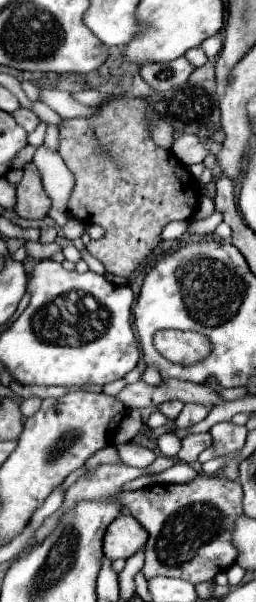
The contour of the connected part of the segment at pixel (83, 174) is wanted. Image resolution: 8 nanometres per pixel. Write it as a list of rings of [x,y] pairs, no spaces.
[[[112,99],[108,105],[100,107],[98,115],[90,119],[64,119],[60,127],[60,157],[76,175],[76,185],[70,195],[70,213],[84,223],[96,223],[106,229],[104,239],[90,242],[86,248],[90,255],[104,263],[108,273],[120,277],[130,277],[132,271],[146,261],[146,257],[162,243],[162,229],[170,221],[190,219],[200,197],[198,183],[182,165],[178,165],[171,149],[160,149],[150,139],[144,125],[146,109],[150,109],[150,105],[142,99]]]

